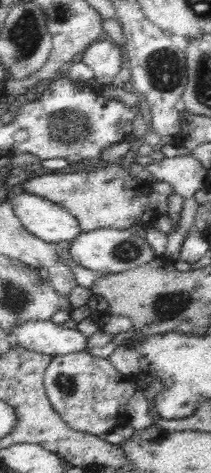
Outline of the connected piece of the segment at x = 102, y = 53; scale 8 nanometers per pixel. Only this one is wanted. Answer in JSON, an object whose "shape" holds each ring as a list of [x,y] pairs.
{"shape":[[[106,38],[90,43],[77,60],[90,66],[94,70],[96,81],[103,86],[110,84],[112,78],[116,77],[122,69],[120,48]]]}

